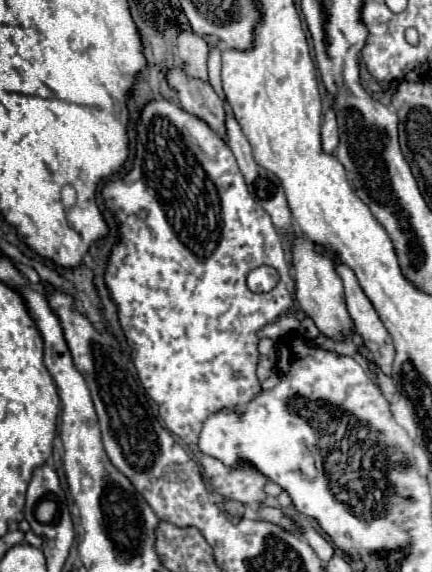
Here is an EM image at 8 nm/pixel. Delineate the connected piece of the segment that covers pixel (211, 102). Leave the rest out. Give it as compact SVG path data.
M173 68L167 74L169 86L177 92L185 112L201 118L225 140L225 108L221 98L213 92L211 84L189 78L181 68Z

